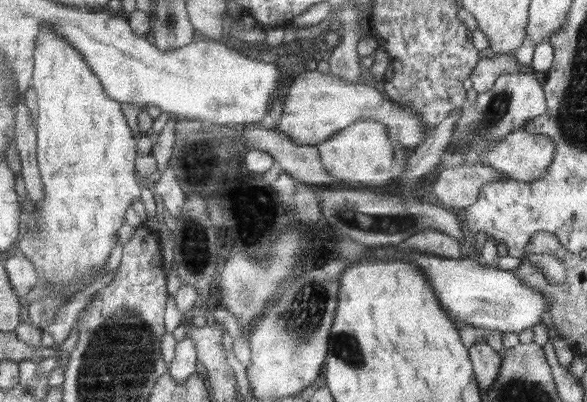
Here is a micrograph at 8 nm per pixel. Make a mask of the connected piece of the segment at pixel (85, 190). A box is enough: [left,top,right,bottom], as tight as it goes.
[19,24,142,329]

